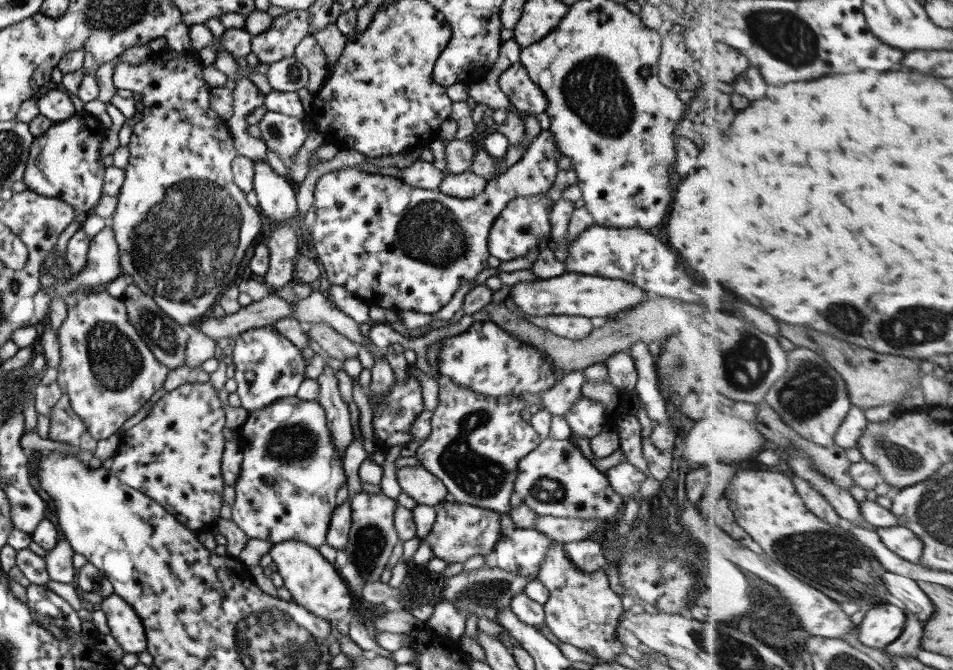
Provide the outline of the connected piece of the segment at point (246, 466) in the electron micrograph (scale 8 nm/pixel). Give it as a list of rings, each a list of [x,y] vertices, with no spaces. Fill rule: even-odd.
[[[295,395],[278,399],[260,410],[247,412],[245,422],[236,430],[242,461],[238,477],[233,485],[234,499],[231,520],[243,530],[247,538],[265,540],[271,545],[296,540],[317,549],[325,544],[330,513],[336,507],[335,492],[345,486],[342,458],[333,448],[325,410],[314,401],[299,400]]]

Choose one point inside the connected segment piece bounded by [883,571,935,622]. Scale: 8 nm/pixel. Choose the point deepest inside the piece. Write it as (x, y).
(904, 587)

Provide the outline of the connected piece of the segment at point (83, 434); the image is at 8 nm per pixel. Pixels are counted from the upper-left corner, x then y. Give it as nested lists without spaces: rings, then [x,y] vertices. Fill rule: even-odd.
[[[61,394],[58,404],[52,409],[49,418],[47,439],[64,442],[79,450],[90,450],[93,452],[96,440],[89,436],[83,421],[72,411],[69,399]]]

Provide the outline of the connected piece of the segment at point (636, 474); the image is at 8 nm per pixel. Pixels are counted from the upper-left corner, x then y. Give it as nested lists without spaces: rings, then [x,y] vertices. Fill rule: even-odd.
[[[627,461],[611,466],[606,470],[605,475],[609,486],[623,499],[638,496],[639,486],[646,478],[646,474]]]

